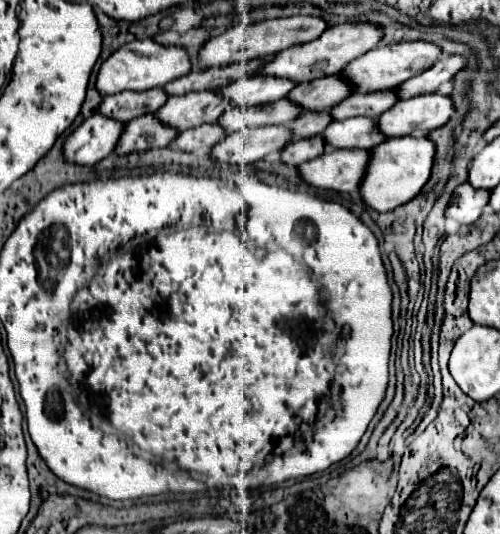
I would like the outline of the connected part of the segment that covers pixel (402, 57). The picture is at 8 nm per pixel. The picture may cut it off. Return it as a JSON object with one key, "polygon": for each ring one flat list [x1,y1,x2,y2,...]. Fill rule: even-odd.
{"polygon":[[401,42,401,44,389,44,383,48,373,48,365,52,363,56,355,58,347,68,339,72,343,80,347,80,353,86,353,92,379,92,387,88,395,88,403,80,409,80,415,74,421,74,423,70,431,68,441,56,441,48,429,42]]}

